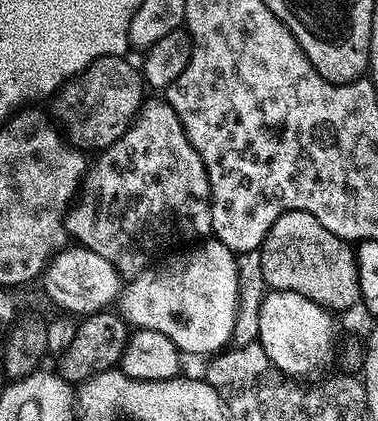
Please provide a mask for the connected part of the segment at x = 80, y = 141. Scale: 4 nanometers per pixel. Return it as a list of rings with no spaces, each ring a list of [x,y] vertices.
[[[105,55],[58,88],[52,99],[54,115],[69,146],[83,153],[101,153],[130,128],[134,114],[144,102],[144,76],[128,60],[120,55]]]

